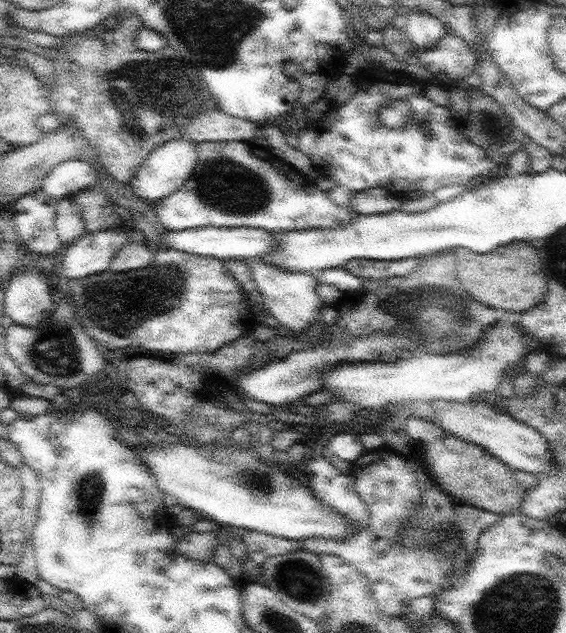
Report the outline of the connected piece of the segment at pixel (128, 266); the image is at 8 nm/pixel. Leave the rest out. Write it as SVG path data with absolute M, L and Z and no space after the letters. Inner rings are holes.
M135 239L116 253L108 270L114 274L139 270L154 263L154 259L154 252L144 245L144 241Z

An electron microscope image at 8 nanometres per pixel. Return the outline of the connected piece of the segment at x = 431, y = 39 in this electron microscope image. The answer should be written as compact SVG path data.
M411 10L404 12L406 24L404 31L414 41L418 49L435 46L447 33L448 26L433 14Z

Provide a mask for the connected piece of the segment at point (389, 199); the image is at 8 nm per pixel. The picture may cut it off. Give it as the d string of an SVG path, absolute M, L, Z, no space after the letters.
M376 187L357 192L352 202L353 209L358 214L370 216L400 210L404 199L384 187Z

